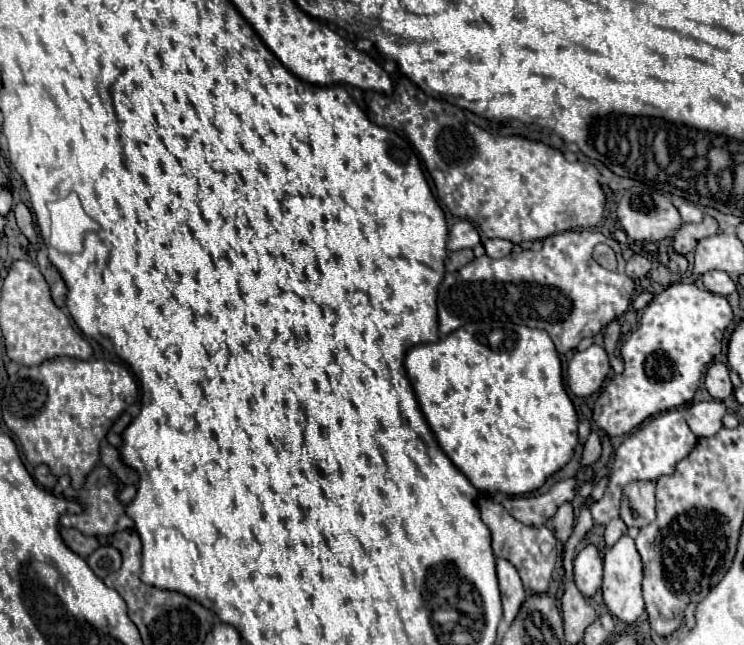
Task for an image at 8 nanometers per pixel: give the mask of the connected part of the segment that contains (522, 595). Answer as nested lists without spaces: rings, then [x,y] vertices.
[[[497,559],[497,577],[499,577],[501,601],[503,601],[503,613],[505,613],[503,619],[507,625],[511,625],[515,615],[519,613],[519,607],[527,599],[527,593],[519,579],[519,573],[505,559]]]

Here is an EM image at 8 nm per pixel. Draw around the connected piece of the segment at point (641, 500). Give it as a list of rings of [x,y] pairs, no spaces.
[[[631,483],[623,491],[621,519],[627,527],[645,527],[655,521],[655,483]]]

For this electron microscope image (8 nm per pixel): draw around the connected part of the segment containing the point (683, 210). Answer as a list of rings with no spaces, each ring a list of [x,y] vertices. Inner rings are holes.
[[[685,201],[679,208],[681,219],[684,223],[699,223],[703,219],[703,211],[696,204]]]

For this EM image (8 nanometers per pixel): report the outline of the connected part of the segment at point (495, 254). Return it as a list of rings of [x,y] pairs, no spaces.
[[[489,239],[485,243],[485,251],[489,257],[493,259],[499,259],[499,257],[505,257],[513,251],[513,243],[511,241],[505,241],[505,239]]]

